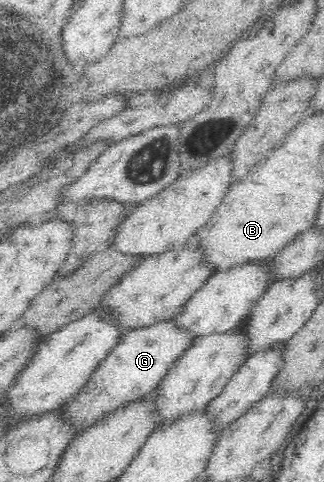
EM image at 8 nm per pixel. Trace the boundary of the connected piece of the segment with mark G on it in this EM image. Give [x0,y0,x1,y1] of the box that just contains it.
[59,320,193,435]

